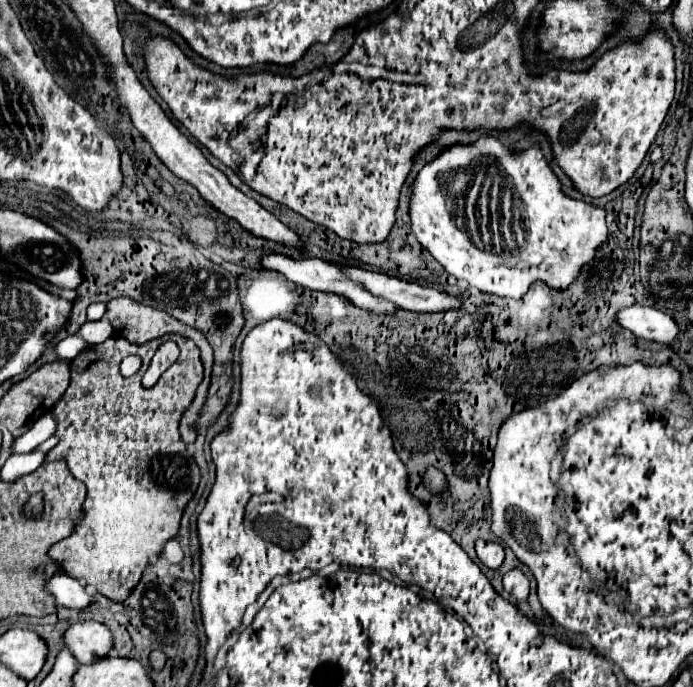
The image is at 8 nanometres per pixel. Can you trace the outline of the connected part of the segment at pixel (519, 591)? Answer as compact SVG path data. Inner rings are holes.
M513 568L503 576L503 586L513 600L525 600L529 594L529 580L519 568Z

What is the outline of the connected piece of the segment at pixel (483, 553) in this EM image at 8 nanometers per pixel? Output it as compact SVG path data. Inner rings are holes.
M478 539L475 544L477 558L487 566L487 568L499 568L505 560L505 550L501 544L486 542Z

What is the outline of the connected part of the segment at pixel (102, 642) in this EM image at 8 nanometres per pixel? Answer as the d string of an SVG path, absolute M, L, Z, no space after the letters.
M99 622L73 624L65 632L65 644L79 664L93 664L97 658L105 658L113 648L113 634Z

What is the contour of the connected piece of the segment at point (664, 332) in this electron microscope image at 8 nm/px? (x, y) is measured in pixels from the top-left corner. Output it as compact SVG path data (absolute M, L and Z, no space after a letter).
M629 306L615 314L615 322L619 328L629 330L635 338L645 338L659 344L671 344L677 336L677 324L673 318L651 306Z

